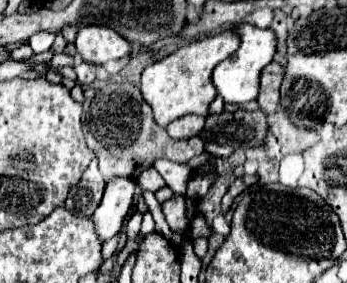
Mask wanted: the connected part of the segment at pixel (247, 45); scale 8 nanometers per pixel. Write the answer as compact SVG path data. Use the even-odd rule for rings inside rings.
M235 24L235 32L241 40L239 44L239 50L235 52L235 56L231 58L225 58L223 62L219 62L213 70L213 84L219 92L219 96L225 100L225 102L231 102L231 104L245 104L245 102L251 102L257 98L259 94L259 74L261 70L273 60L275 52L277 52L277 36L271 28L267 30L261 30L253 24Z

